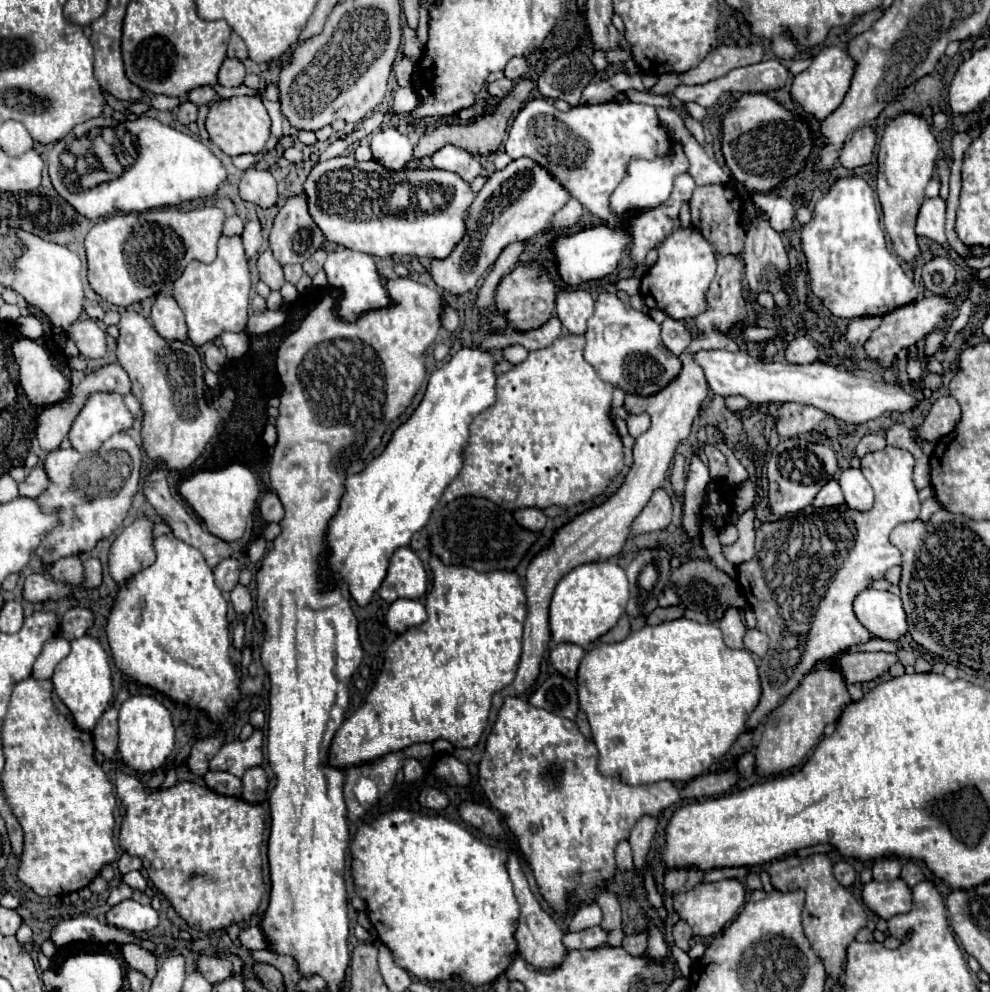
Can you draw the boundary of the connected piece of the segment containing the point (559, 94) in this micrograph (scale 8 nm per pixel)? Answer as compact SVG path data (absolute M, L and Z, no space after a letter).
M570 54L550 64L550 68L538 78L538 90L546 98L560 98L570 106L578 106L582 88L596 76L598 74L586 54Z

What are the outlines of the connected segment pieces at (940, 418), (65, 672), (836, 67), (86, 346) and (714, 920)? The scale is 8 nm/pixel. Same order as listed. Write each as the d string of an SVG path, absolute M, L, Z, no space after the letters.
M942 396L936 402L938 406L930 408L928 416L916 430L916 434L928 442L936 442L938 438L952 432L960 420L960 406L952 396Z
M90 634L72 640L70 654L62 658L60 664L56 666L52 684L56 694L62 698L62 702L70 708L78 728L92 730L112 700L112 670L110 670L108 654L104 652L100 640Z
M826 46L822 48L816 58L812 60L812 64L796 74L794 82L792 82L792 98L812 116L816 116L818 120L824 120L826 116L830 116L844 100L848 88L850 88L850 82L852 82L852 76L854 76L854 70L856 70L856 62L848 56L846 50L838 48L838 46Z
M90 318L76 320L70 326L70 338L84 358L102 358L106 354L106 332Z
M726 878L726 880L718 880L718 882L702 882L688 892L676 894L674 910L680 914L682 920L686 920L690 924L690 928L694 930L696 936L710 938L714 934L720 934L724 930L724 926L738 914L738 910L744 906L744 898L746 898L744 886L734 878Z

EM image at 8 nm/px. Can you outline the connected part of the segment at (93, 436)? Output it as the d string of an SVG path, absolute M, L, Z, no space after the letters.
M98 392L92 394L72 424L68 434L74 450L94 452L98 450L112 434L128 430L134 422L134 416L122 402L120 394Z

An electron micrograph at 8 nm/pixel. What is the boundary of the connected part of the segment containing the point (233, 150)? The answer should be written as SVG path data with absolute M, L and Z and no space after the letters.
M250 96L222 98L210 106L206 118L206 132L210 140L232 158L238 154L258 154L270 138L270 116L260 98Z

